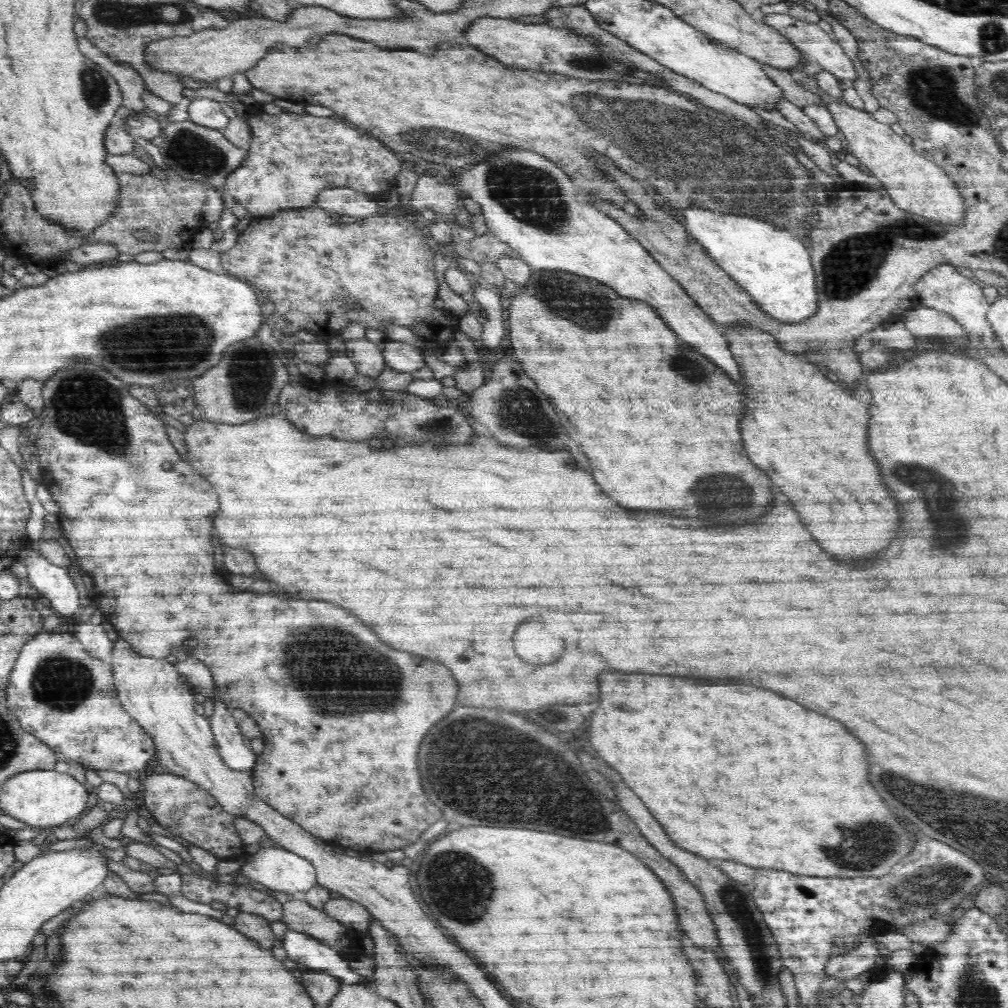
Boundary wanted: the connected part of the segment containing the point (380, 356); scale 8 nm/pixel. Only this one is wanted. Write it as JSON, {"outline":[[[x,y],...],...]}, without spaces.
{"outline":[[[350,340],[346,342],[347,356],[354,363],[358,376],[368,376],[376,378],[385,370],[385,354],[383,348],[378,348],[376,344],[367,340]]]}

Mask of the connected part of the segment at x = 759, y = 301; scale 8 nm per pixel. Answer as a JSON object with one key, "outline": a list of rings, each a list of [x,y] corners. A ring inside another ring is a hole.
{"outline":[[[697,205],[684,208],[680,216],[686,223],[689,236],[751,296],[762,312],[788,323],[803,321],[817,312],[819,298],[810,254],[790,232],[777,228],[776,224],[762,222],[761,217],[716,212]]]}

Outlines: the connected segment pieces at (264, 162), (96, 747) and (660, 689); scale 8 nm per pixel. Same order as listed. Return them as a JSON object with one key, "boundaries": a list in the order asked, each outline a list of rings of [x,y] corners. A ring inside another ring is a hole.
{"boundaries":[[[[283,111],[278,116],[263,114],[245,119],[251,128],[253,140],[247,150],[247,157],[233,170],[224,184],[229,202],[239,202],[248,210],[251,218],[271,216],[279,209],[313,208],[318,192],[322,188],[351,188],[364,195],[375,195],[396,187],[396,175],[406,166],[401,156],[390,150],[371,135],[358,132],[348,124],[334,118],[318,116],[298,116],[297,113]]],[[[42,632],[22,646],[5,688],[6,704],[30,734],[84,769],[142,770],[154,756],[154,741],[122,706],[113,681],[113,666],[94,658],[72,633]]],[[[600,674],[600,704],[592,714],[590,742],[596,752],[620,772],[624,782],[642,798],[652,816],[664,826],[664,832],[675,846],[705,859],[733,860],[752,868],[774,868],[802,876],[837,878],[879,878],[908,856],[915,848],[914,836],[898,816],[886,806],[880,794],[870,784],[866,756],[862,756],[862,742],[852,736],[840,722],[830,720],[818,712],[810,712],[776,692],[740,686],[740,684],[702,684],[682,676],[650,676],[650,674]]]]}

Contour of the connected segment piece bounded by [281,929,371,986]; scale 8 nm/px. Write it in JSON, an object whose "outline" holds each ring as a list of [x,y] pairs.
{"outline":[[[287,929],[281,946],[285,948],[286,955],[291,961],[304,964],[308,970],[324,971],[340,979],[341,984],[371,986],[368,977],[354,972],[349,967],[349,961],[340,953],[306,933]]]}

